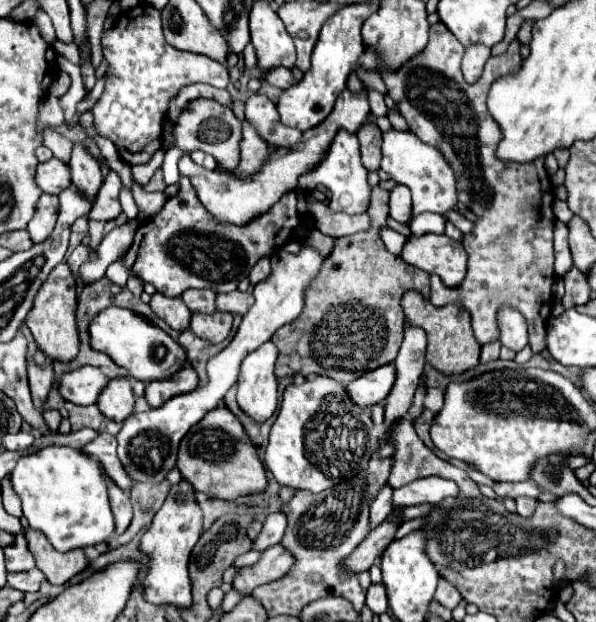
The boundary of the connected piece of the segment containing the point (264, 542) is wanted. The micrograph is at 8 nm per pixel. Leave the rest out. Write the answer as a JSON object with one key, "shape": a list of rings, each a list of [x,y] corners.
{"shape":[[[275,512],[275,514],[267,516],[265,522],[263,522],[261,534],[253,542],[255,550],[265,550],[273,544],[279,544],[285,530],[287,530],[287,516],[283,516],[283,512]]]}

